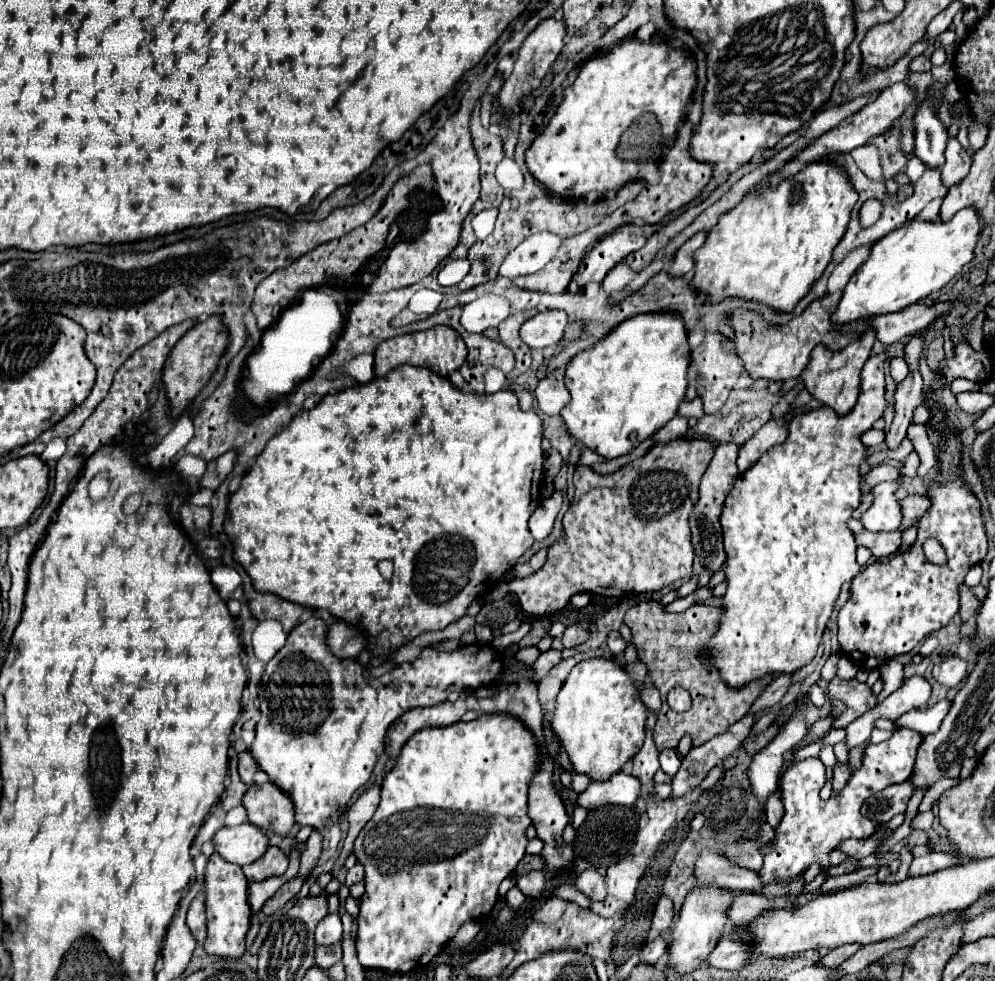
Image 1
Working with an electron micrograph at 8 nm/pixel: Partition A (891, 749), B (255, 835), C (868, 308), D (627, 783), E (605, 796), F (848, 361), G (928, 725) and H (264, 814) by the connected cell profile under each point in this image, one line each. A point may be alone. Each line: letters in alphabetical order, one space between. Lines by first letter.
A
B
C
D E
F
G
H

